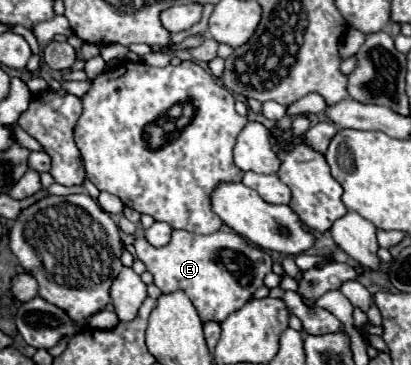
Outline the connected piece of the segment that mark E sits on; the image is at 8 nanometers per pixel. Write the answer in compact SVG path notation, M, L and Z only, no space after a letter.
M175 230L171 242L163 248L153 248L145 238L137 238L135 250L137 250L137 258L155 276L155 286L163 294L183 290L189 296L189 300L193 302L193 306L197 308L203 324L209 322L209 320L217 320L221 324L229 314L243 308L253 298L255 290L263 286L263 278L271 272L271 264L273 264L271 256L265 250L261 250L259 246L249 244L237 232L221 232L221 230L213 232L213 234L207 234L207 236L193 234L193 232L187 232L187 230Z

